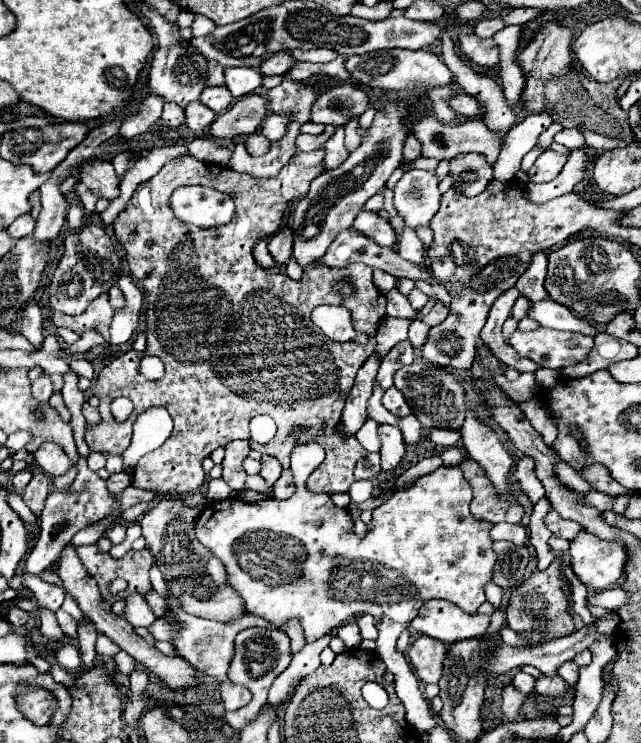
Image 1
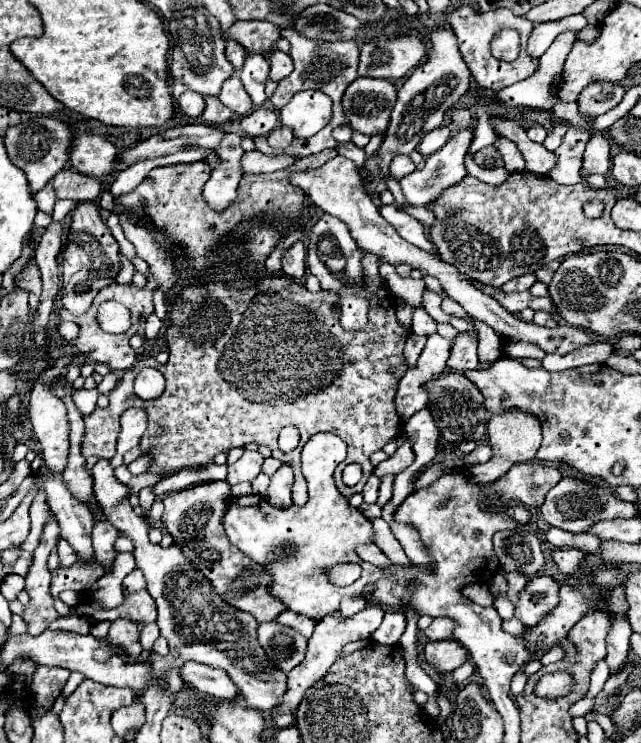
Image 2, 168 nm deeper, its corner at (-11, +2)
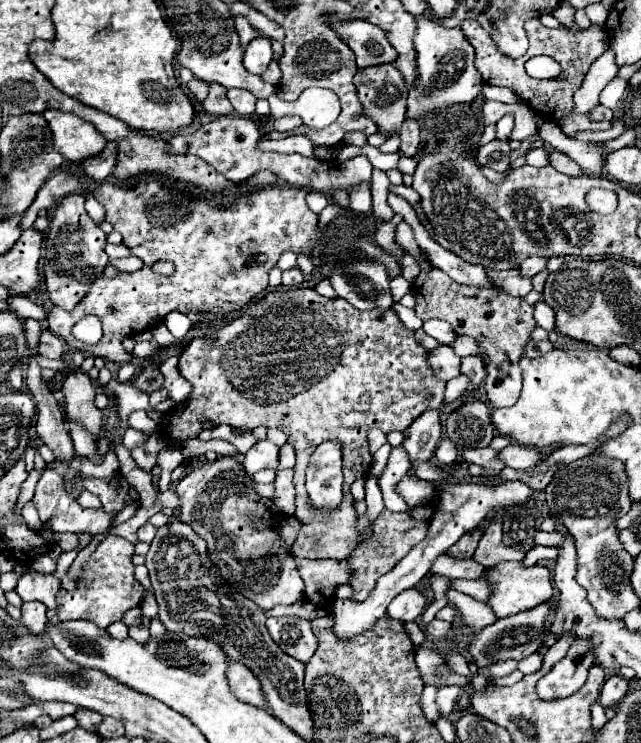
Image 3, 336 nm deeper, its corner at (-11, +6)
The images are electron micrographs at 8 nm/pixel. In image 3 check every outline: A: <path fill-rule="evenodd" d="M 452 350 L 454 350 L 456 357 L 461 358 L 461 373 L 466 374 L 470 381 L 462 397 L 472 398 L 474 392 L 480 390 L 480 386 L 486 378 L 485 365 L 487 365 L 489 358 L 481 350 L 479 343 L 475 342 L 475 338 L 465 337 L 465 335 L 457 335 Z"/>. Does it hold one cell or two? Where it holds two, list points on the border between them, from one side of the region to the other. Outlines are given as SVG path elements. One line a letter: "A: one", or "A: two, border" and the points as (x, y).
A: two, border (461, 359), (466, 356), (476, 356), (485, 364)

